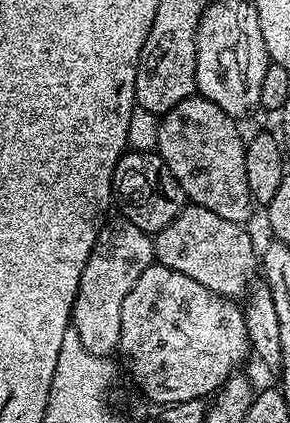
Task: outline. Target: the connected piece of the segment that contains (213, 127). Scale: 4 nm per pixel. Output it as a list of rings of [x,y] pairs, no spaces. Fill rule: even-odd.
[[[202,97],[186,99],[160,118],[157,153],[194,206],[209,209],[209,213],[217,213],[225,221],[246,224],[253,210],[249,181],[245,181],[247,148],[235,123],[213,101]]]

